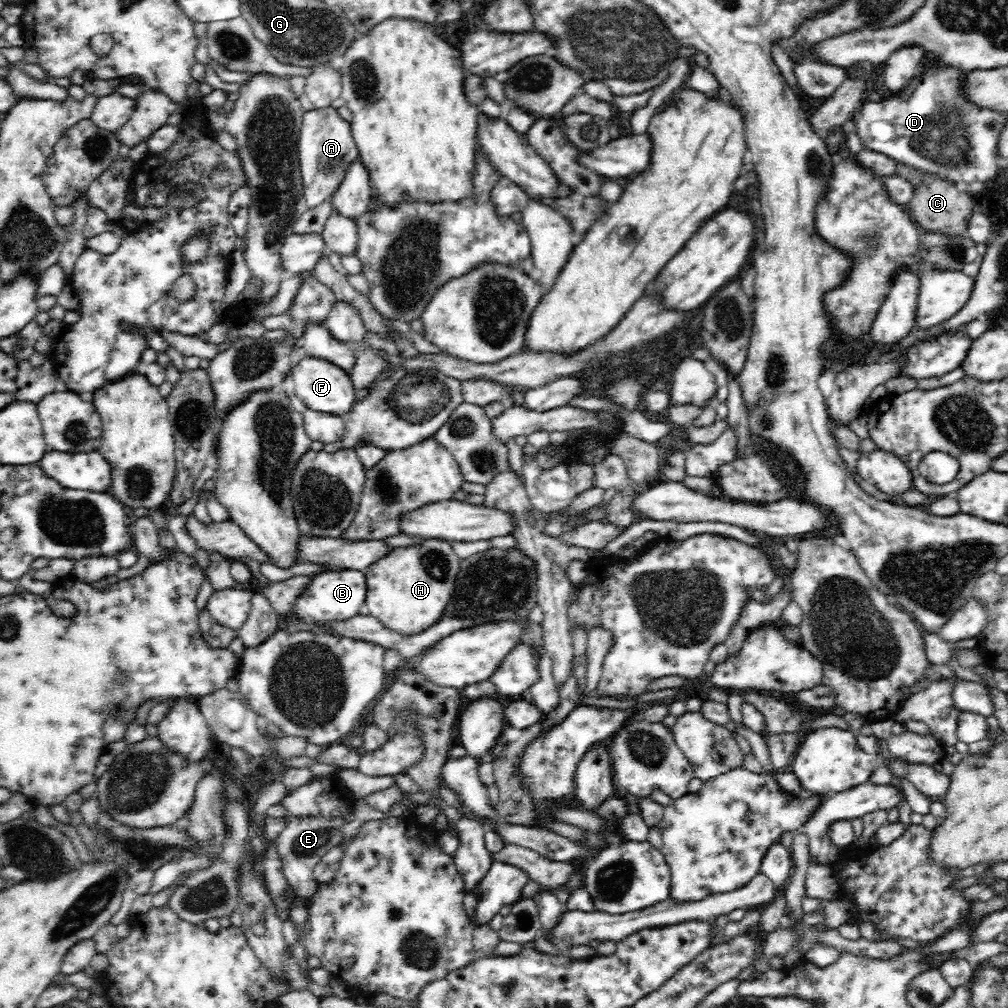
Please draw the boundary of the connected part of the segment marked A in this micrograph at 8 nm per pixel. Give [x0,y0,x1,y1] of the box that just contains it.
[297,107,359,210]

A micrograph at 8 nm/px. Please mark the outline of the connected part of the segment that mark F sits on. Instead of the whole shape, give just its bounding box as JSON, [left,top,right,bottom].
[287,358,356,417]

